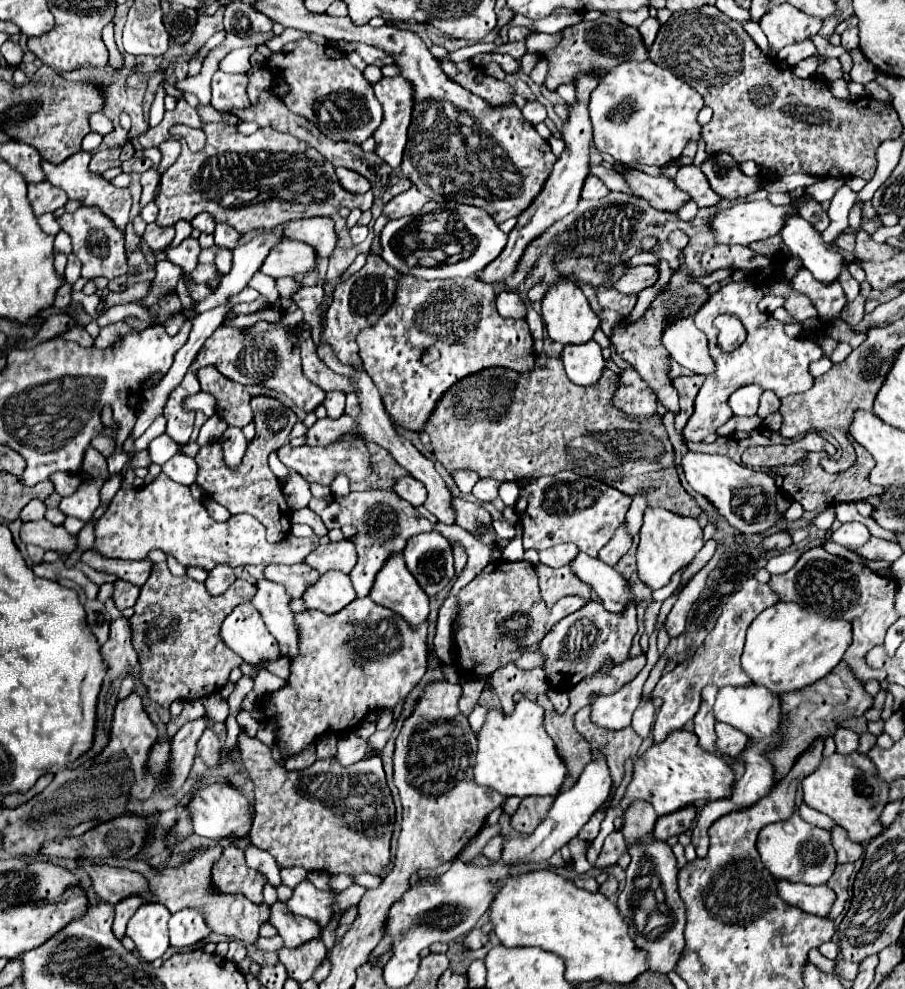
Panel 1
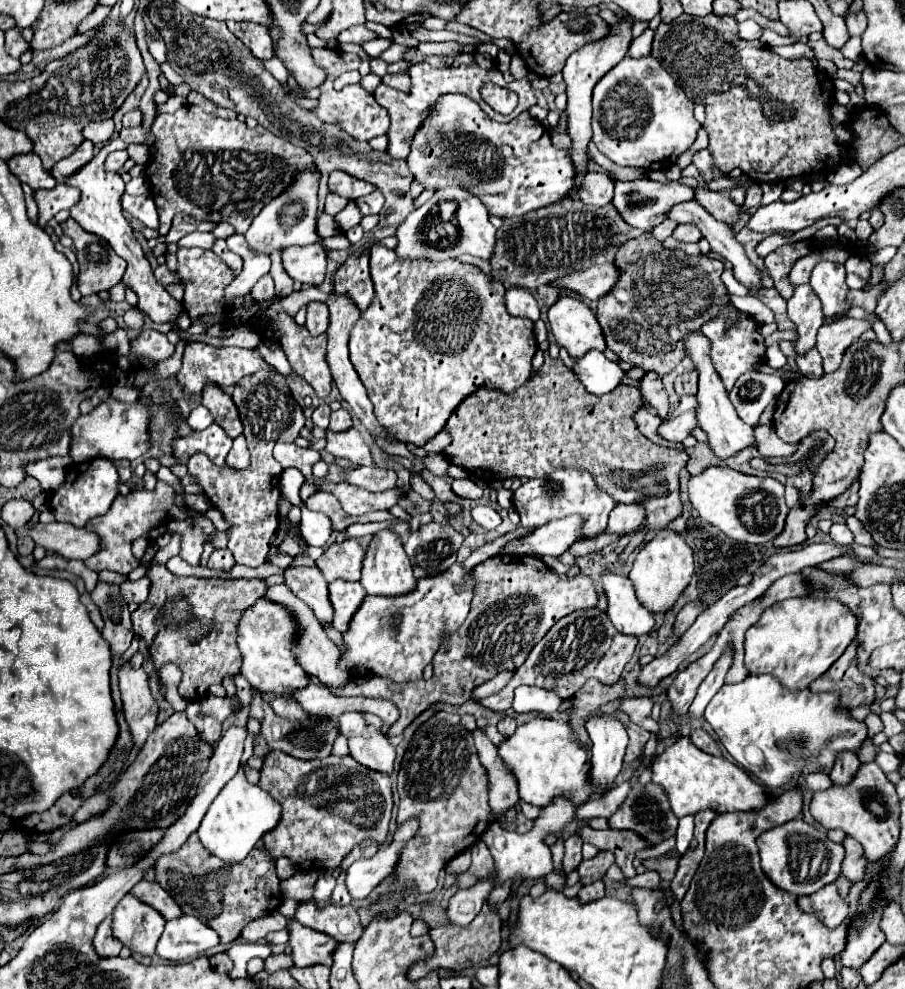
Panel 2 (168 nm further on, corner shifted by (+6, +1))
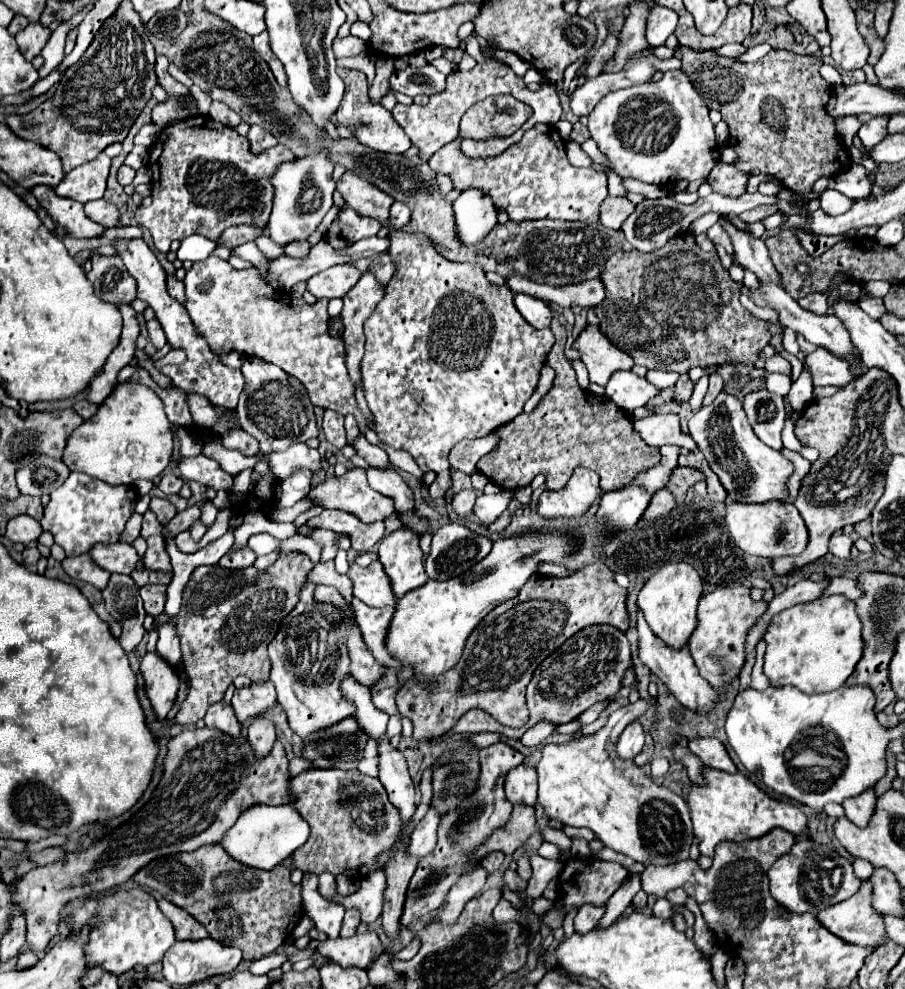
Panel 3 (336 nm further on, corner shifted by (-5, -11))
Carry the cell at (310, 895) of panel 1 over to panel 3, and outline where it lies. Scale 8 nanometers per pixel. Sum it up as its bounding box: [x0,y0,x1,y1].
[317,932,383,970]

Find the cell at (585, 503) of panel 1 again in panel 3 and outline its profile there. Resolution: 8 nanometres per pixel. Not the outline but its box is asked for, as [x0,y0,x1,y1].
[537,468,599,518]

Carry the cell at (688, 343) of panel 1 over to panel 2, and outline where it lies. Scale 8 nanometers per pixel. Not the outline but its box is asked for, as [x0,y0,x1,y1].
[684,332,756,460]

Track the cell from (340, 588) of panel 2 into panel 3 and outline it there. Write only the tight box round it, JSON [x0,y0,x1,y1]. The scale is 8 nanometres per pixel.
[351,598,401,670]

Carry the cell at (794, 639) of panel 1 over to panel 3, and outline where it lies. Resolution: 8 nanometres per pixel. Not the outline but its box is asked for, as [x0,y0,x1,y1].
[763,594,863,694]

